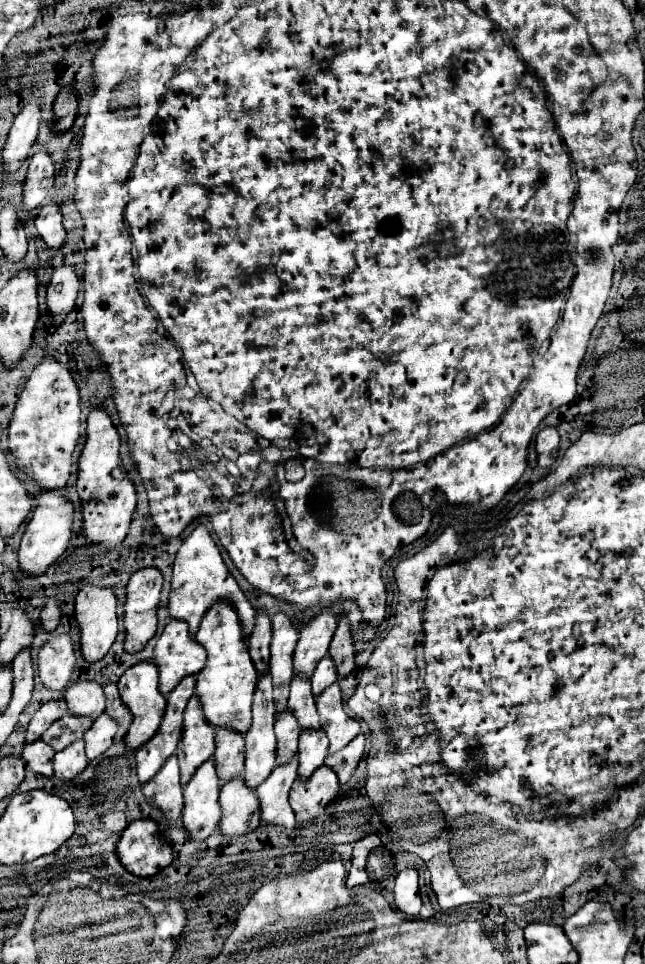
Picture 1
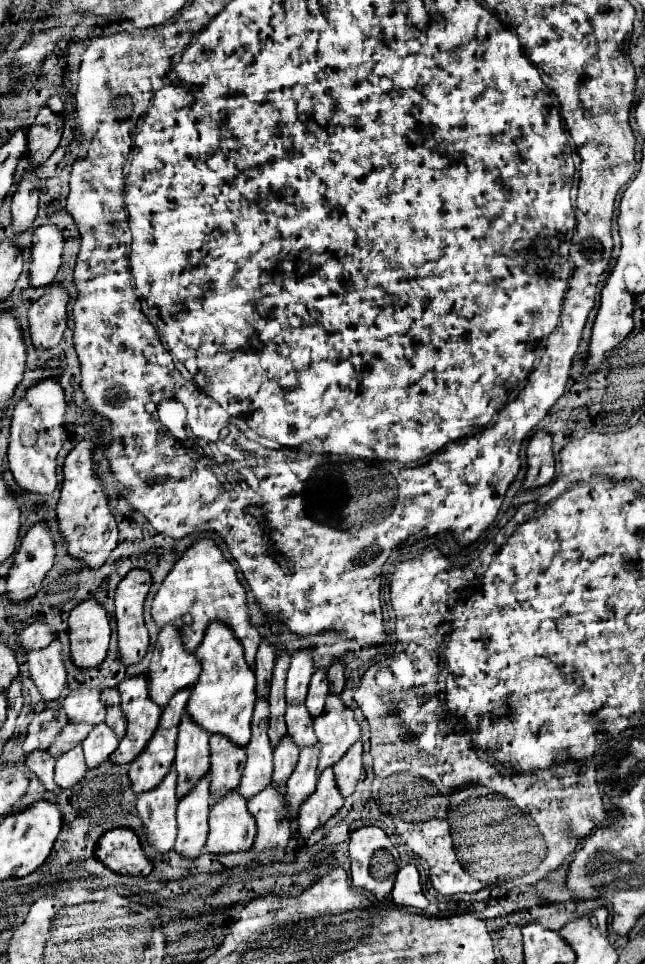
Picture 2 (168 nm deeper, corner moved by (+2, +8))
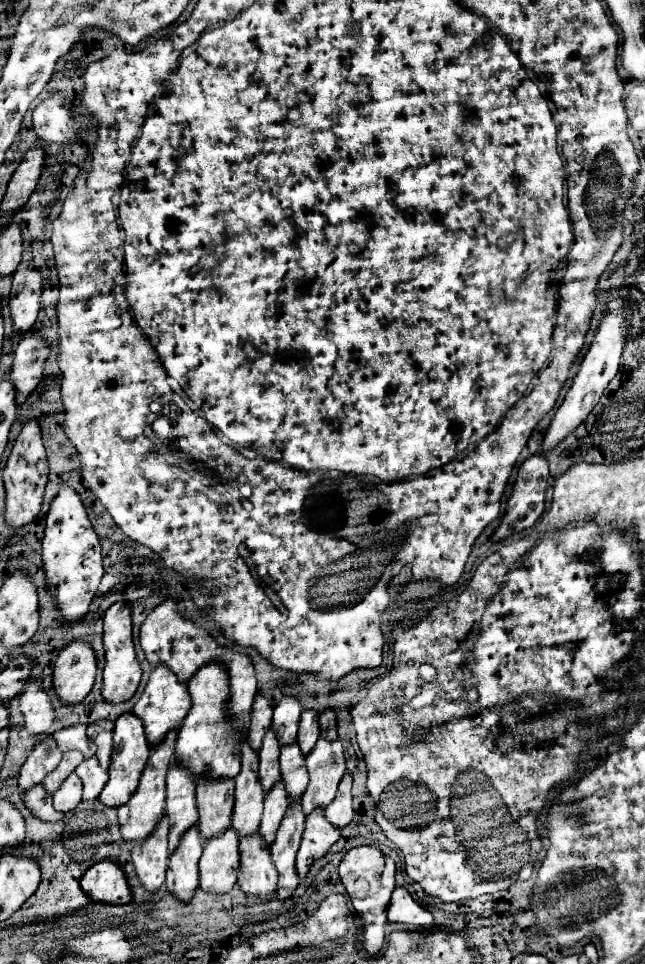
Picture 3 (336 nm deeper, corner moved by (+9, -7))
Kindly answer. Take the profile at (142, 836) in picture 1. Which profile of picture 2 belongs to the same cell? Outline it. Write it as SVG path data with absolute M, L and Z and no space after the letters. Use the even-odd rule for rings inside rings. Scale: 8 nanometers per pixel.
M113 828L105 836L101 836L95 856L109 866L117 874L129 874L129 876L147 876L153 870L151 860L145 856L145 850L137 838L137 834L131 828Z

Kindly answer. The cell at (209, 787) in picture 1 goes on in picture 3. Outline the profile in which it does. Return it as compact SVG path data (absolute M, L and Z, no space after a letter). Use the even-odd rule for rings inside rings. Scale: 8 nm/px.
M198 827L184 833L178 849L170 857L170 867L166 873L166 891L188 903L198 889L198 859L202 855L202 837Z

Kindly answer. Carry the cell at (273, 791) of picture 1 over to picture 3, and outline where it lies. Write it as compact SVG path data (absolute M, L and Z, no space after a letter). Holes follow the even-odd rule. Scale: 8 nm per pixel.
M260 835L240 839L240 871L238 885L246 895L272 899L276 891L278 873L274 869L270 849L262 843Z

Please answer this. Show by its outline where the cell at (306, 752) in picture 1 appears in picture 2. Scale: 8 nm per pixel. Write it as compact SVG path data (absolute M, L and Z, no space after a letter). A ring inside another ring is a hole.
M319 742L315 746L301 748L297 768L293 770L291 778L287 780L287 802L293 808L291 816L297 816L297 808L301 802L315 792L317 784L317 758L319 758Z

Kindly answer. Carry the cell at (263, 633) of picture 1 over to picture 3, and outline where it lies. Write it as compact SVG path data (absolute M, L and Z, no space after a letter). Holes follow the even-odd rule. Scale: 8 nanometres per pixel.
M262 693L256 695L254 707L252 707L252 725L248 731L248 745L258 753L260 751L260 743L264 739L264 731L268 731L272 723L272 707L266 701L266 697Z

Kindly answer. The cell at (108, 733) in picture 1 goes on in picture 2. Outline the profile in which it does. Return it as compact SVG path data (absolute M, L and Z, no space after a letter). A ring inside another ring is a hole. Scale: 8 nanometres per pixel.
M105 722L97 724L81 744L83 752L85 752L87 768L95 768L103 760L107 760L115 752L117 744L119 744L119 740L117 740L113 728L107 726Z

